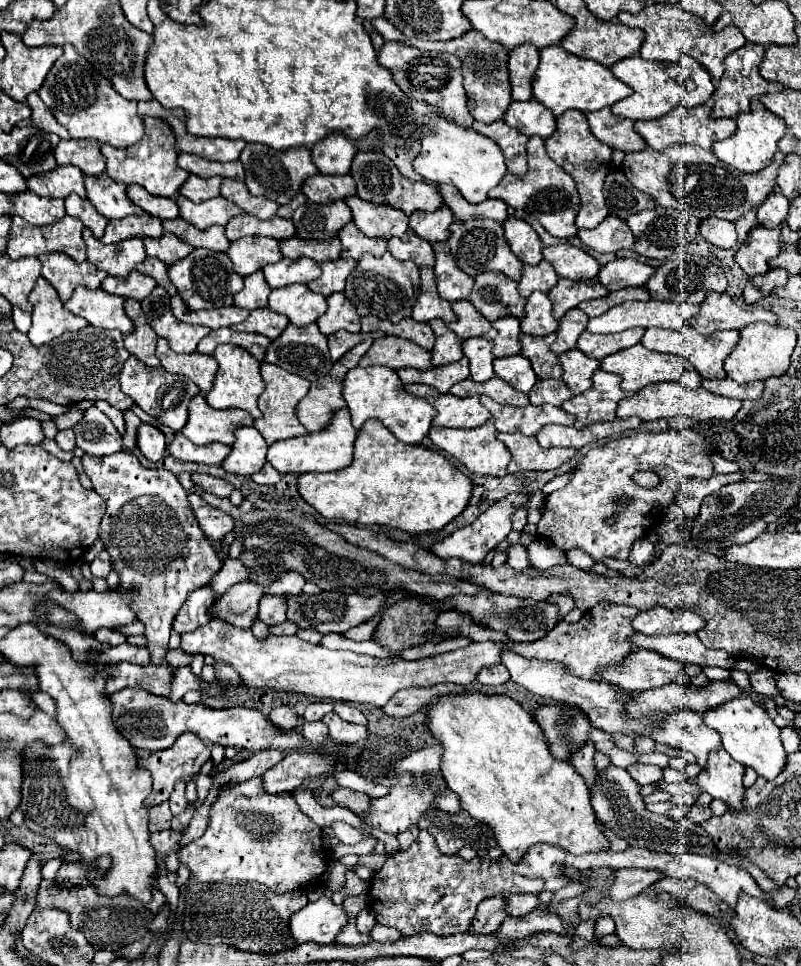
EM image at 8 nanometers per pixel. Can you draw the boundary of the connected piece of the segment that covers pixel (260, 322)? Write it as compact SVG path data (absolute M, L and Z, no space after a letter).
M259 308L259 310L253 310L245 322L233 324L231 328L237 332L257 332L267 336L269 340L277 340L277 336L281 336L287 324L289 320L283 314L277 314L271 308Z

